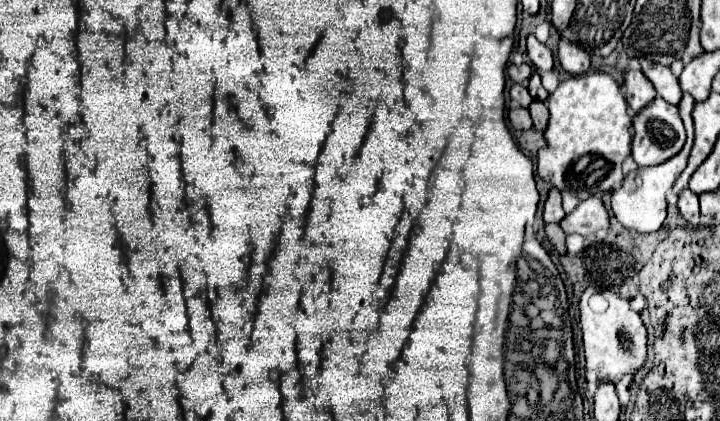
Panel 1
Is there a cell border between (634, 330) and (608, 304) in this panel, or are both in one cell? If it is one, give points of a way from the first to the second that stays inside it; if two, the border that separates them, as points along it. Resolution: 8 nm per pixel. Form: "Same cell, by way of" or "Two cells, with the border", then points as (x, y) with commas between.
Same cell, by way of (622, 314)

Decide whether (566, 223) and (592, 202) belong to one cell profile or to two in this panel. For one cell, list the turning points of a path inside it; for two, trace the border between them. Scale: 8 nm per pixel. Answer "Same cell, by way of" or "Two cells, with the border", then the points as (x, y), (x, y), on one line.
Same cell, by way of (580, 214)

